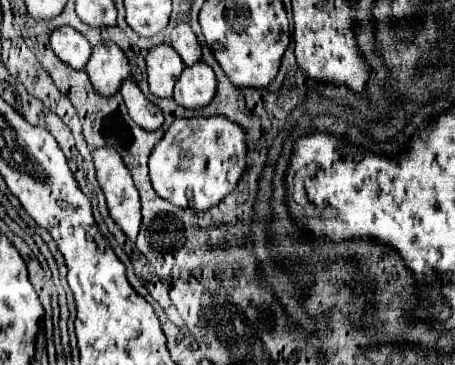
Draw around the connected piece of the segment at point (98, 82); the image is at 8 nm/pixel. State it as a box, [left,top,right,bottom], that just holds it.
[85,42,131,96]

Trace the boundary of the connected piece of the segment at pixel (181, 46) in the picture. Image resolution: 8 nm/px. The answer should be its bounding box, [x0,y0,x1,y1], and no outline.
[171,24,201,66]

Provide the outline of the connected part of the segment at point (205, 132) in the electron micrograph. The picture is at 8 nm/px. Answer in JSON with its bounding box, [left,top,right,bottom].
[149,116,245,210]

